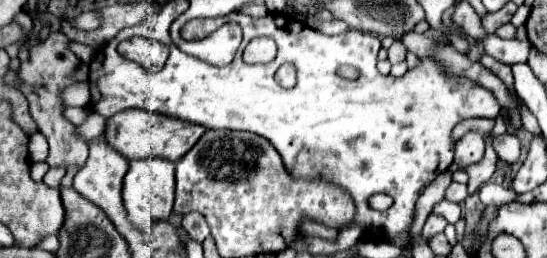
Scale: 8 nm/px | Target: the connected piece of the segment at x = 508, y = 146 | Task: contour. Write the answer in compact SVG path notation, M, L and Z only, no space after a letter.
M502 133L502 135L498 135L496 139L494 139L494 149L496 149L496 153L498 153L498 157L502 159L502 161L506 161L506 163L516 163L518 161L518 157L520 157L520 141L518 141L518 137L516 135L512 135L512 133Z

